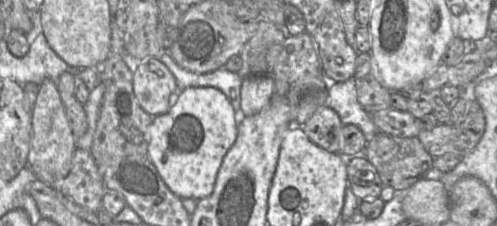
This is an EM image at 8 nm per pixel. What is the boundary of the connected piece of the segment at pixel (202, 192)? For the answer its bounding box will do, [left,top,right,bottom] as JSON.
[148,87,237,199]

